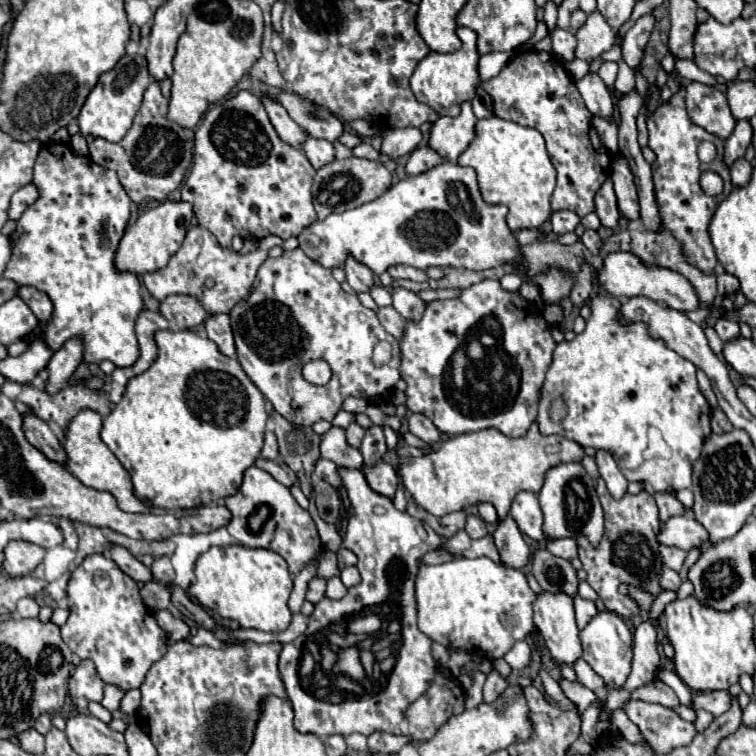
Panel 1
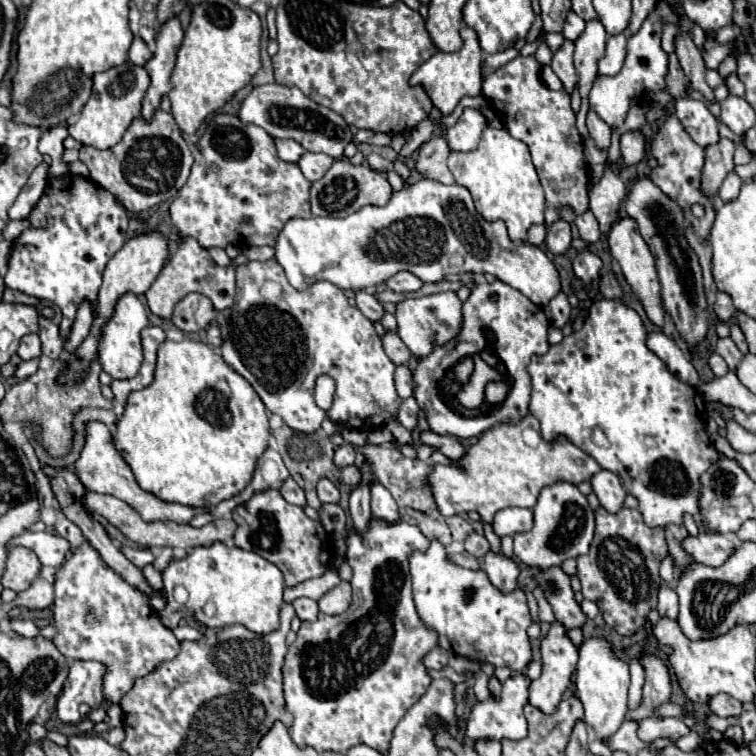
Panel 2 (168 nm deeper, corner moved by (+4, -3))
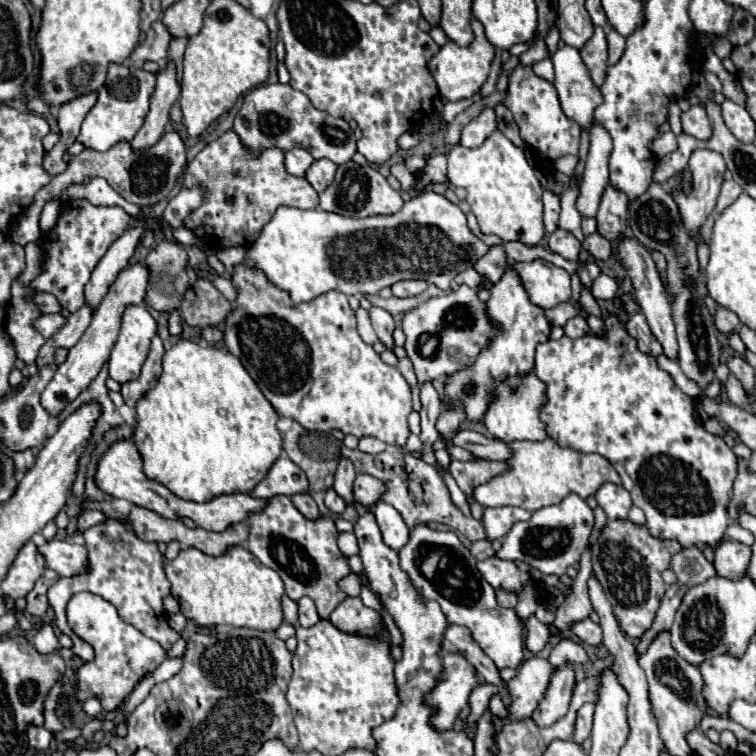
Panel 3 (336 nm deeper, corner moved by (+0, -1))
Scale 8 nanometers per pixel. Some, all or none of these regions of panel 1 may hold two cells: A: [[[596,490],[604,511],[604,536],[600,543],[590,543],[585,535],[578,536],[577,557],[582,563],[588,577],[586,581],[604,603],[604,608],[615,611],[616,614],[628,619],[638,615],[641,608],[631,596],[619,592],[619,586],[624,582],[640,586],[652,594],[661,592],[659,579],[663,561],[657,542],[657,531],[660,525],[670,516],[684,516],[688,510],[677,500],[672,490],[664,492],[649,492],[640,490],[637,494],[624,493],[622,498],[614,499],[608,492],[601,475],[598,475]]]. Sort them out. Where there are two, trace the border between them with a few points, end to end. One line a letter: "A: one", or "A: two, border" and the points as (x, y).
A: two, border (652, 492), (657, 507), (661, 522)

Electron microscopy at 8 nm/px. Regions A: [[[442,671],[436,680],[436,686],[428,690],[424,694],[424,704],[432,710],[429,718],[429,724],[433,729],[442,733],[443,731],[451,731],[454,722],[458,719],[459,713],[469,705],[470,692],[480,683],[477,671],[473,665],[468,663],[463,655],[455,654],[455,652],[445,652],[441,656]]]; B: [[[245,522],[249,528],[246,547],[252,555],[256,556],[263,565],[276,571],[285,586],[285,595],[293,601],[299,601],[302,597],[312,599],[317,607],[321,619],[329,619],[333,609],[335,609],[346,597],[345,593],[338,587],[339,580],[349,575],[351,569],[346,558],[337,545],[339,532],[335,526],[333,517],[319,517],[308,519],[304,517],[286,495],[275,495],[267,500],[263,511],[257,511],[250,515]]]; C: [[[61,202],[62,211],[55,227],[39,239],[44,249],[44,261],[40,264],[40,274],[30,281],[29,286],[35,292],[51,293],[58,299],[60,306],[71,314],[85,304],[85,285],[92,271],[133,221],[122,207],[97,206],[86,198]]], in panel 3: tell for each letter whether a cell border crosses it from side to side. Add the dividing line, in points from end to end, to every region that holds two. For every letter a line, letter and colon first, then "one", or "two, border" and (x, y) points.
A: one
B: one
C: one

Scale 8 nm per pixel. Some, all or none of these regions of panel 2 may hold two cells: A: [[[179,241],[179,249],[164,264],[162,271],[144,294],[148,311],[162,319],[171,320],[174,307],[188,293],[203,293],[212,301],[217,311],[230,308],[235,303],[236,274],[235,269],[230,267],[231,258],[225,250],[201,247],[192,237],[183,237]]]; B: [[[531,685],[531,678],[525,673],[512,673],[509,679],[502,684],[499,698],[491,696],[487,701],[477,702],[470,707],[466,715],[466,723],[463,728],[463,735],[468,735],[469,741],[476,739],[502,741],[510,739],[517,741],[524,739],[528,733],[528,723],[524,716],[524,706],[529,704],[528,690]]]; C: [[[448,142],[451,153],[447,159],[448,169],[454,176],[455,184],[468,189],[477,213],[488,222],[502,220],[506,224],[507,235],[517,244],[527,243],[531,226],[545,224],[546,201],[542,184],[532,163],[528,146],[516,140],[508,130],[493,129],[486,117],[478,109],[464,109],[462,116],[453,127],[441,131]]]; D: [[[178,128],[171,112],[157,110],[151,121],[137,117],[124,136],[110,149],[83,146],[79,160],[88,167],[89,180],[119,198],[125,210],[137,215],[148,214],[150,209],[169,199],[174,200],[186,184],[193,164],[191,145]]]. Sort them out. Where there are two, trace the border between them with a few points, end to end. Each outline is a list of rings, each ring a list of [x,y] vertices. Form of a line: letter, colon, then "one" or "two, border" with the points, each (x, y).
A: two, border (206, 248), (205, 251), (217, 264), (229, 266)
B: one
C: two, border (488, 126), (481, 133), (476, 148), (468, 151), (451, 152)
D: one

